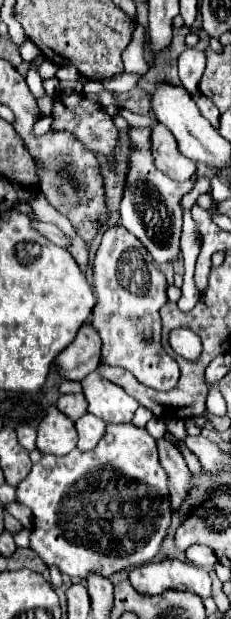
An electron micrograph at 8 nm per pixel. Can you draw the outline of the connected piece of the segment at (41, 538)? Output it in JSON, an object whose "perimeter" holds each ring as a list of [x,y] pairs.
{"perimeter":[[[133,423],[109,425],[103,441],[99,441],[93,451],[83,453],[75,449],[63,457],[43,455],[43,459],[33,465],[31,473],[17,485],[17,501],[33,511],[35,527],[29,537],[29,547],[47,565],[57,565],[63,575],[73,579],[85,579],[87,573],[109,577],[121,569],[151,561],[159,553],[171,521],[167,477],[157,459],[155,439]]]}

